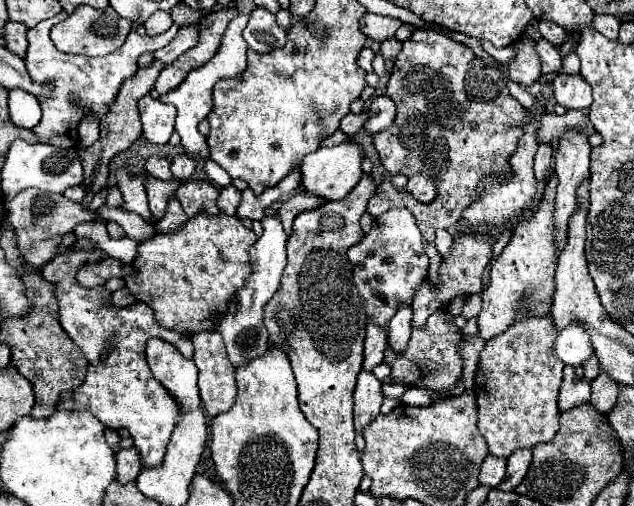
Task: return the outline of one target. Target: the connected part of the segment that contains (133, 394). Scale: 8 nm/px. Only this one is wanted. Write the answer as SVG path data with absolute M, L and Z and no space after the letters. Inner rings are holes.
M67 251L59 253L41 269L41 275L55 287L61 327L77 343L77 347L89 361L83 385L75 389L71 401L61 401L59 409L63 407L71 411L89 411L107 429L129 429L135 447L141 451L143 467L159 467L165 455L165 447L169 443L169 435L173 433L179 407L175 407L175 399L163 387L159 387L159 381L155 381L155 377L151 375L149 365L145 361L145 343L151 337L159 337L163 341L173 343L187 359L193 357L193 347L189 337L159 325L149 305L135 303L131 307L117 309L105 303L109 299L109 291L105 291L105 287L85 289L77 283L75 273L79 271L79 267L87 261L101 259L103 255L105 253L101 251ZM107 341L111 341L113 347L109 357L103 361L101 353L105 351Z

